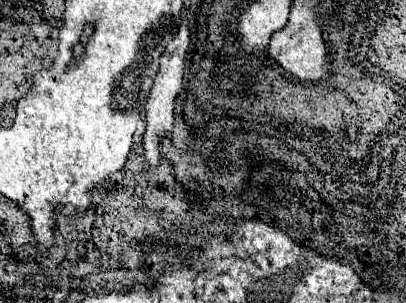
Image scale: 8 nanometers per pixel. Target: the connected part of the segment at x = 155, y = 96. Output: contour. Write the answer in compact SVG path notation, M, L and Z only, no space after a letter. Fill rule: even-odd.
M177 35L173 39L173 43L167 45L165 53L161 55L161 67L159 73L155 75L151 93L149 93L149 101L147 101L147 121L145 121L145 135L143 135L143 147L145 147L145 161L155 167L159 165L159 143L161 137L169 135L173 131L175 125L175 99L179 95L179 91L183 89L183 75L185 75L185 61L187 61L187 51L191 45L191 37L189 35Z

